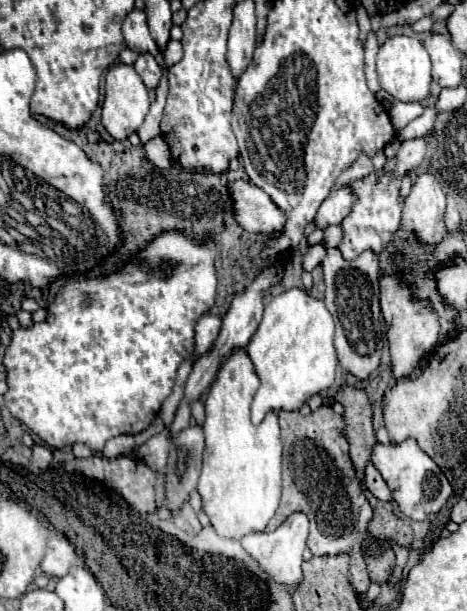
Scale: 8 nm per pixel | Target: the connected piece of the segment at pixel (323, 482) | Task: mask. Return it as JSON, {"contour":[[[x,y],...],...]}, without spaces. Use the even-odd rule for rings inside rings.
{"contour":[[[320,406],[308,416],[302,416],[298,412],[280,412],[280,430],[282,430],[282,442],[284,442],[284,460],[282,460],[282,500],[276,510],[276,516],[268,524],[266,530],[274,530],[282,520],[286,520],[288,514],[300,510],[308,514],[310,518],[310,536],[308,536],[308,548],[312,554],[348,554],[350,556],[350,584],[356,592],[364,594],[370,586],[368,570],[362,558],[362,540],[368,534],[368,524],[372,520],[372,506],[368,504],[364,490],[360,486],[360,480],[356,478],[356,470],[352,466],[352,460],[348,456],[348,440],[344,436],[344,418],[336,414],[330,406]]]}

